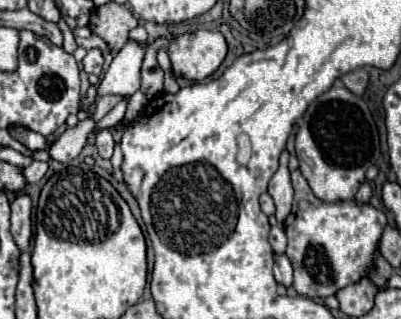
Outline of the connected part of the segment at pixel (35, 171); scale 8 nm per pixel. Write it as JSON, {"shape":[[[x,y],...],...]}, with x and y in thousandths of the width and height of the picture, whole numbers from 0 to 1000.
{"shape":[[[85,502],[75,520],[60,520],[50,539],[65,558],[65,571],[95,571],[115,545],[115,533],[120,533],[115,508],[90,508]]]}

